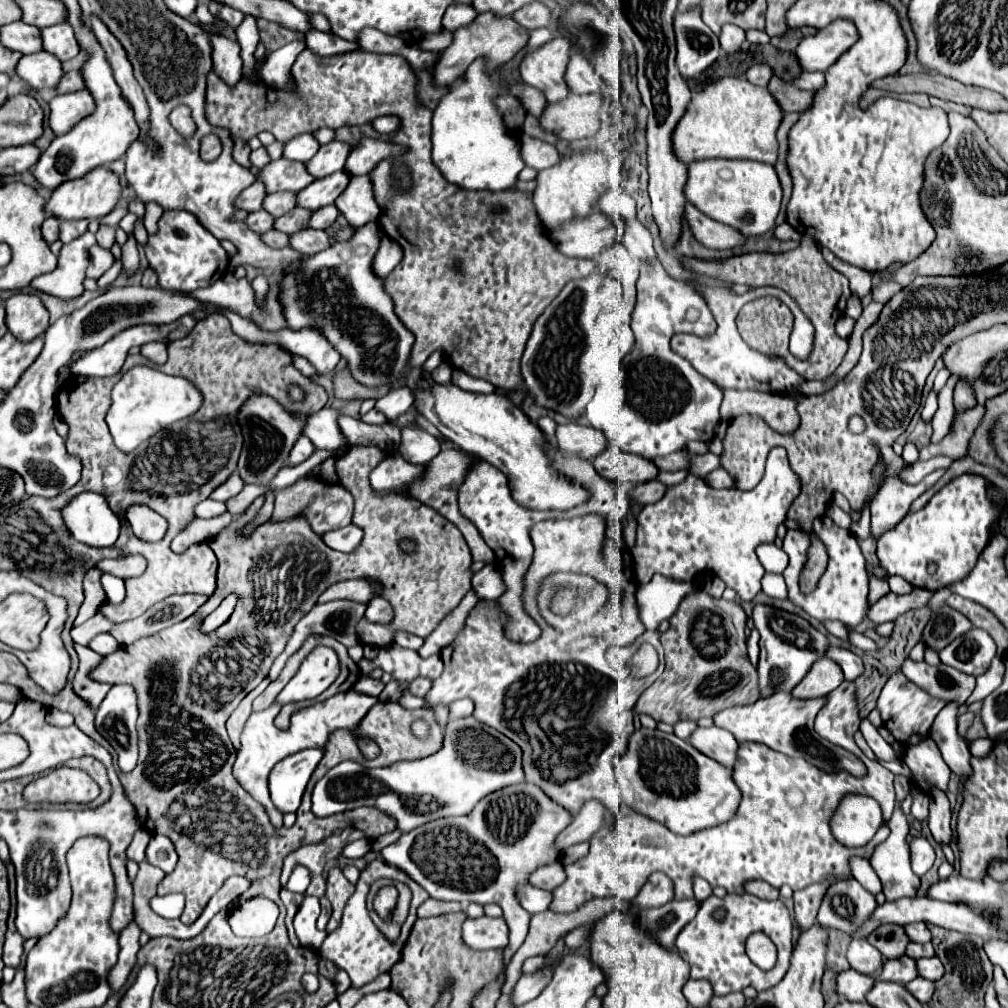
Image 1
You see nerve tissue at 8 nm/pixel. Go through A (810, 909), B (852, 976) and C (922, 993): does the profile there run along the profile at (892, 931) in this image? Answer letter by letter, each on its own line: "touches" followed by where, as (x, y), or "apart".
A: apart
B: apart
C: apart

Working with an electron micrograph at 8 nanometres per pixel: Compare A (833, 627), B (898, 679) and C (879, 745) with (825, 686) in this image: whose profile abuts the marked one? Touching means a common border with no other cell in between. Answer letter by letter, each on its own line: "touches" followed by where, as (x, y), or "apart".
A: apart
B: apart
C: apart

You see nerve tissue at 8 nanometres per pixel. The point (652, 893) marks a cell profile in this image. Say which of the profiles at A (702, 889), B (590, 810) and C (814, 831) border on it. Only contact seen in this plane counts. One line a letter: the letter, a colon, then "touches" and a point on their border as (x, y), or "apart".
A: apart
B: apart
C: touches (649, 876)

